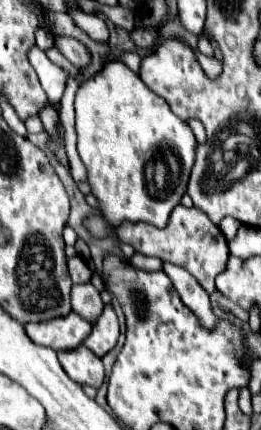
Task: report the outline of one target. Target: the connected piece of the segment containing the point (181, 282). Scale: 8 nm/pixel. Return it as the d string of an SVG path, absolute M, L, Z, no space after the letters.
M165 263L163 271L171 277L175 289L179 291L183 303L201 319L201 321L211 321L211 303L209 303L209 295L205 293L205 289L181 267L173 265L173 263Z

